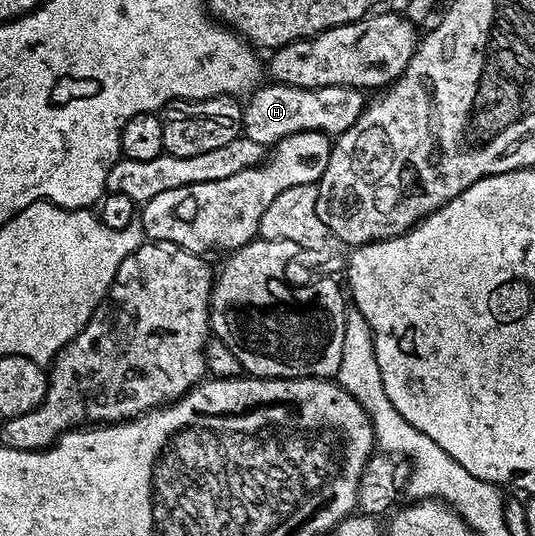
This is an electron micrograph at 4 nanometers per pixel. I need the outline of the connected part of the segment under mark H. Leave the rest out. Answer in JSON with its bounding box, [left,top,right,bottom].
[242,83,365,147]

